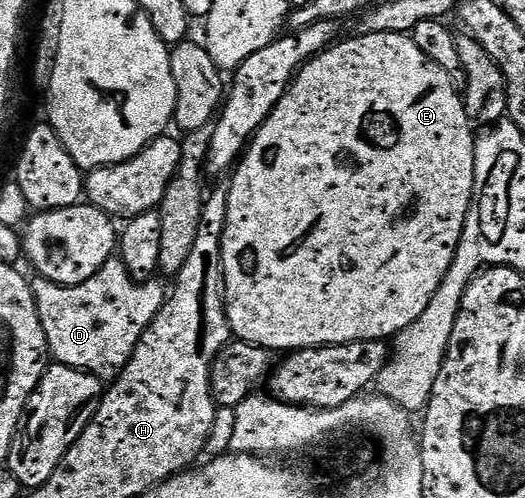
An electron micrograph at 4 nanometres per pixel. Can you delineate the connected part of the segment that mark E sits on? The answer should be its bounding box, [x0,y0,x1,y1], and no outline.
[221,33,476,353]

